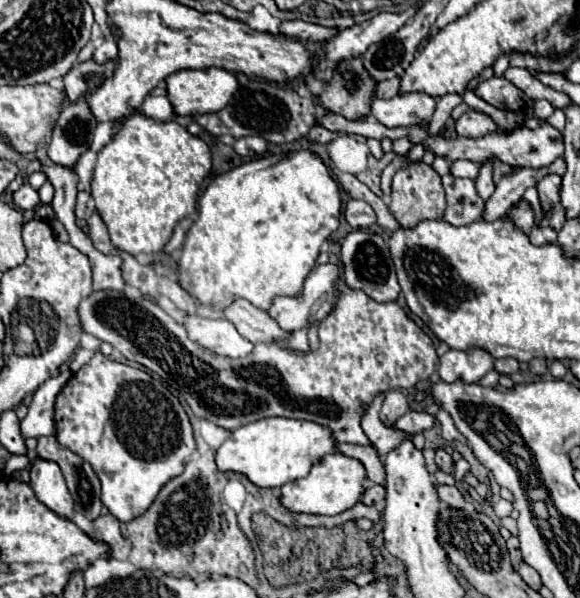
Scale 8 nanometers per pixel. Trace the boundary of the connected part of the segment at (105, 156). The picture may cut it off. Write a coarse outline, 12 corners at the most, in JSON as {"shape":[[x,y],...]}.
{"shape":[[133,114],[99,152],[115,248],[161,252],[195,214],[209,146]]}

